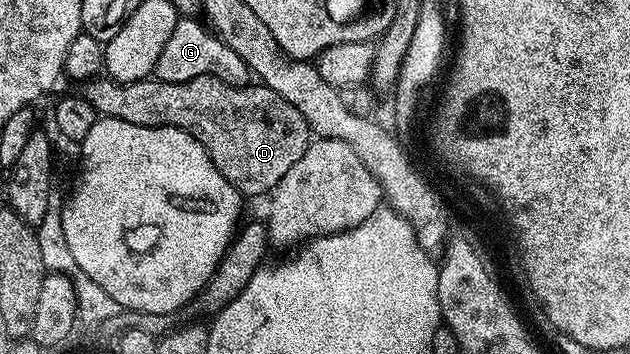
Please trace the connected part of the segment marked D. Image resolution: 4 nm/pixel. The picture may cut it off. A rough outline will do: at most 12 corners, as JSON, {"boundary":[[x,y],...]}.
{"boundary":[[83,82],[100,117],[184,129],[245,198],[314,134],[263,83]]}

